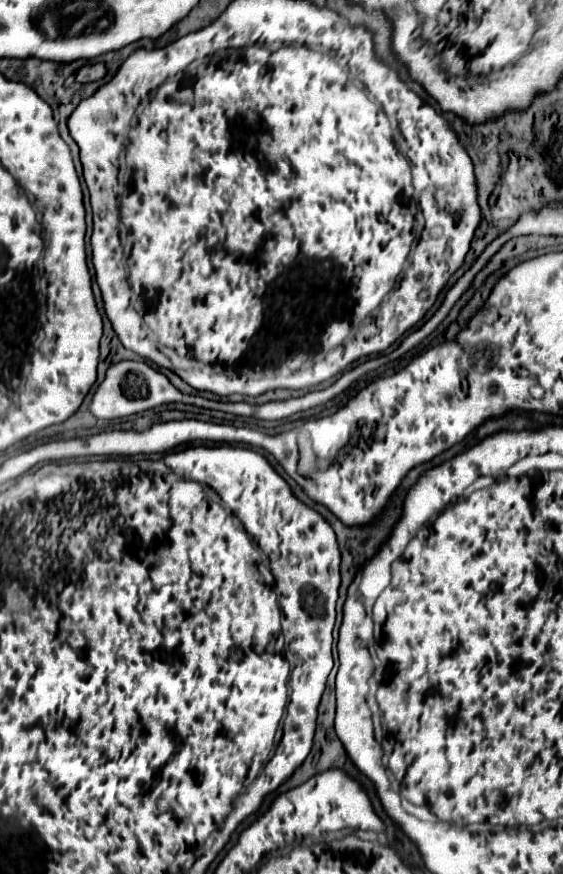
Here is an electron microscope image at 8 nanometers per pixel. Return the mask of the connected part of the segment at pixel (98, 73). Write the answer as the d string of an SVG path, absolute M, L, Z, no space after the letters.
M91 63L91 65L83 65L79 71L75 71L75 81L77 83L89 83L89 81L97 81L105 75L105 65L103 63Z

